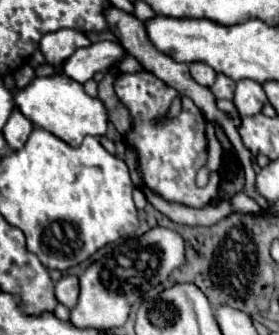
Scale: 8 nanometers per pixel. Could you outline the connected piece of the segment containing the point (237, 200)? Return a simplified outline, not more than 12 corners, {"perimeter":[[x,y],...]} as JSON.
{"perimeter":[[246,193],[232,197],[236,211],[258,211],[256,201]]}

